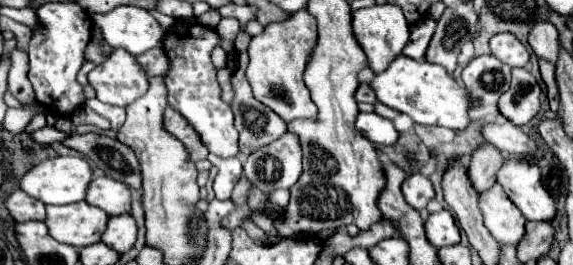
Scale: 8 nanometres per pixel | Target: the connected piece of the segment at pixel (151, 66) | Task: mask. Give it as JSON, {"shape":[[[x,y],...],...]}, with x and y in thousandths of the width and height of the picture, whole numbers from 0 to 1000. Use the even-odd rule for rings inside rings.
{"shape":[[[284,181],[257,189],[253,204],[243,204],[236,219],[239,219],[239,234],[246,234],[246,249],[253,249],[253,272],[260,287],[284,287],[288,264],[295,257],[295,234],[291,234],[291,211],[288,211]]]}

